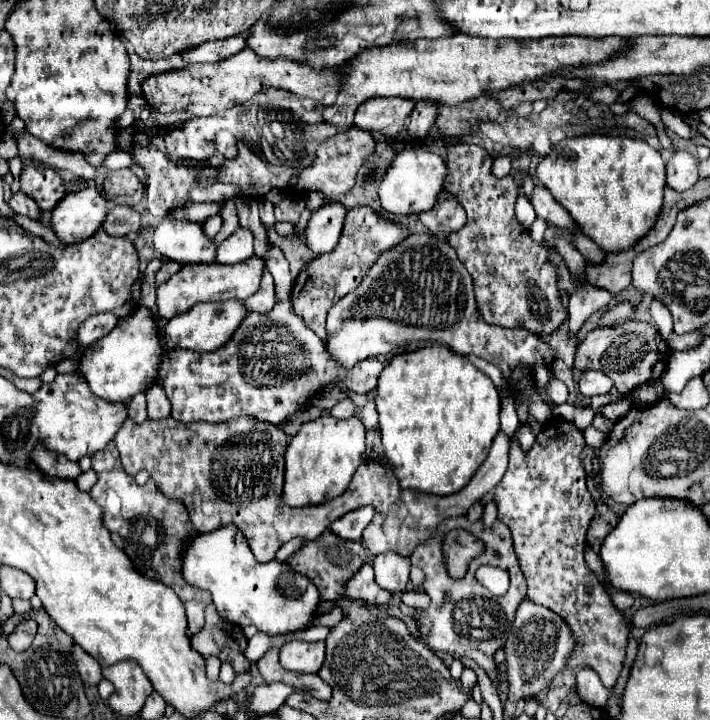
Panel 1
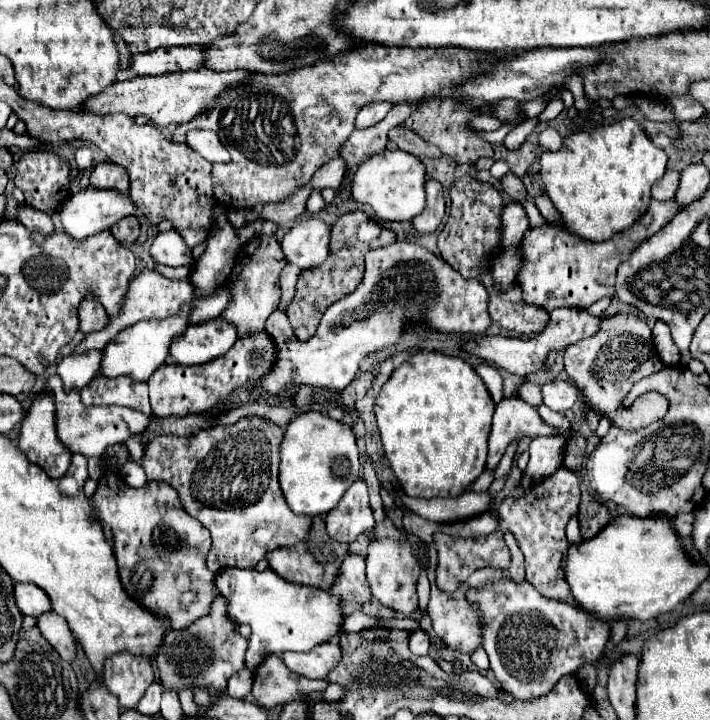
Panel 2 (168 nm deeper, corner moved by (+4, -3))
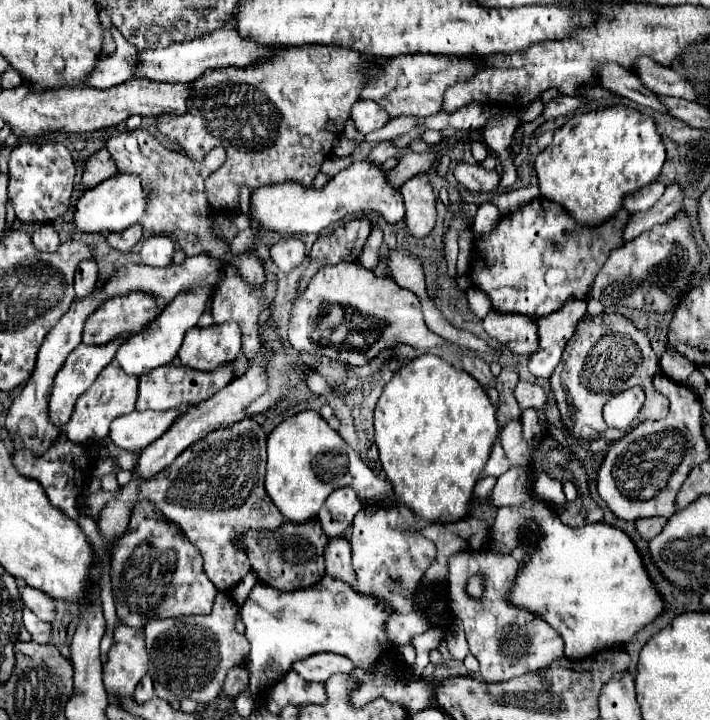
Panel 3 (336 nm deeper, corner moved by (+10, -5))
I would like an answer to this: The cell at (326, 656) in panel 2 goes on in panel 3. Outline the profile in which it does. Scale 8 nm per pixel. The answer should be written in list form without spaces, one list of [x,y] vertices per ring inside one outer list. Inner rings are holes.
[[[317,653],[300,659],[298,663],[294,663],[292,669],[306,681],[326,683],[326,679],[334,673],[350,673],[354,669],[354,663],[350,663],[350,659],[346,659],[344,655]]]

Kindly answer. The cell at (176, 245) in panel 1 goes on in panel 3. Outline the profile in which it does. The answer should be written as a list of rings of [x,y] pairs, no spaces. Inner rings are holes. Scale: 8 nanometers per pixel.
[[[152,235],[142,243],[142,249],[140,249],[142,263],[154,265],[154,267],[170,265],[172,255],[174,255],[174,243],[168,235]]]

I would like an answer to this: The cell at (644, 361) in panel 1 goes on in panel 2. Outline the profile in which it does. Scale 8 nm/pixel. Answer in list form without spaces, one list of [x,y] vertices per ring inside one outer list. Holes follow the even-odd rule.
[[[618,313],[614,317],[602,319],[602,327],[596,337],[582,339],[566,347],[564,365],[568,379],[582,389],[584,397],[594,409],[610,417],[612,425],[620,425],[624,429],[638,429],[650,425],[668,411],[668,401],[664,401],[664,397],[660,397],[658,393],[652,393],[652,401],[648,401],[648,405],[636,405],[636,409],[628,409],[628,415],[632,417],[626,419],[624,399],[630,393],[632,385],[644,377],[658,373],[664,367],[664,363],[656,355],[650,327],[644,319],[636,315]]]

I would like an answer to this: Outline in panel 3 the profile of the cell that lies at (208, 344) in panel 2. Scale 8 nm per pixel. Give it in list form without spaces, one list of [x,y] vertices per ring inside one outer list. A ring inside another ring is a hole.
[[[236,323],[212,325],[206,329],[194,327],[186,333],[186,339],[178,351],[178,359],[182,365],[212,373],[218,367],[230,365],[240,355],[242,335]]]

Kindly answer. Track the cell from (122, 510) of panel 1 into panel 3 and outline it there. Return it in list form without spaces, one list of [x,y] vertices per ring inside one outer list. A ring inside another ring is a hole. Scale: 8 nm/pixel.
[[[140,499],[128,531],[112,547],[112,593],[118,619],[130,627],[144,627],[150,619],[168,619],[178,615],[206,615],[218,589],[202,569],[200,551],[182,535],[176,523],[170,523],[152,503]],[[140,545],[140,563],[126,563]]]

